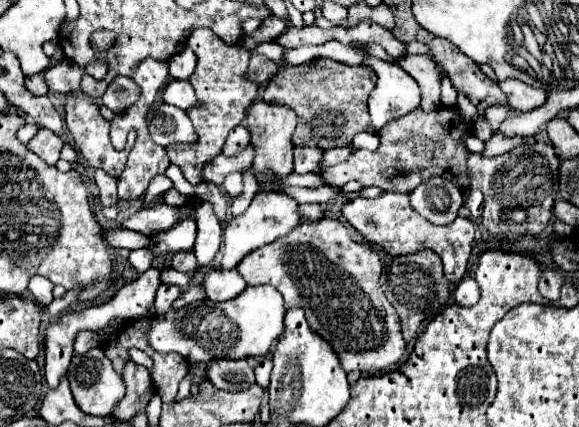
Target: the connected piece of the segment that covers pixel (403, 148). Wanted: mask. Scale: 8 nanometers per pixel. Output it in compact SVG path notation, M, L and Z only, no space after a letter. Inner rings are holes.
M420 107L410 111L400 119L392 119L380 129L380 147L378 151L358 149L350 155L350 159L328 167L324 171L324 179L334 185L342 187L348 181L358 181L362 187L374 185L380 187L384 193L410 193L416 185L420 185L430 175L444 175L452 179L460 189L468 189L468 167L466 159L470 151L464 147L464 133L470 131L466 119L454 109L448 109L448 123L444 123L444 109L434 113L424 113ZM454 117L460 117L460 125L454 123Z

